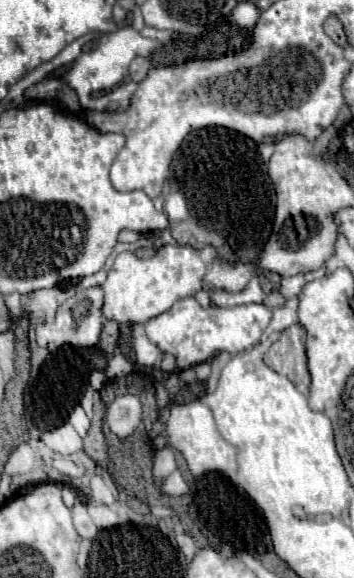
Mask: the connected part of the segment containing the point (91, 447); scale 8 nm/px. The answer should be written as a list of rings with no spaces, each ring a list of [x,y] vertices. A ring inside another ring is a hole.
[[[97,402],[95,408],[93,408],[95,416],[91,420],[91,428],[87,432],[87,436],[83,438],[83,450],[97,462],[101,464],[103,468],[107,468],[109,464],[109,458],[107,458],[107,442],[105,442],[105,436],[101,432],[101,420],[105,416],[105,404],[103,402]]]

